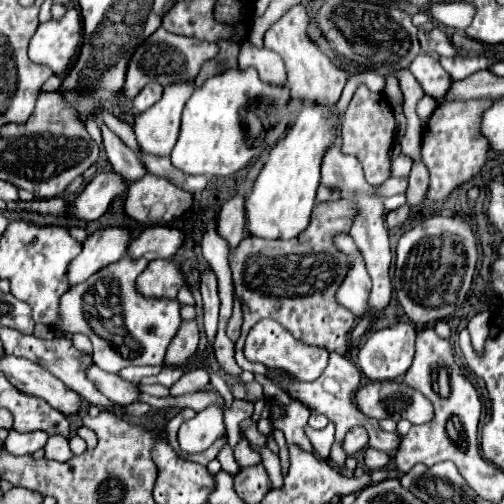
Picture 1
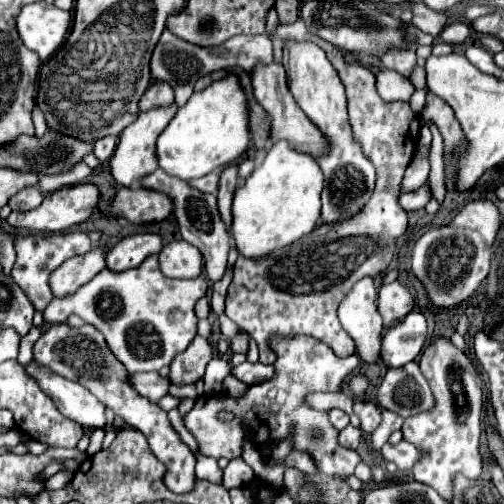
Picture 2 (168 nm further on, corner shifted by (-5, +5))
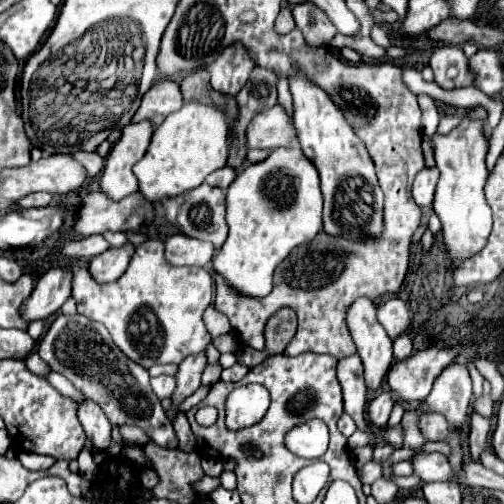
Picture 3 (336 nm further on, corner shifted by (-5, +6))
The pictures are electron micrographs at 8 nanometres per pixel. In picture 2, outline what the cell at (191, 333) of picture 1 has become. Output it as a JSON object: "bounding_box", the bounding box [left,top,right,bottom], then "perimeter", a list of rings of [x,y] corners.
{"bounding_box":[169,335,213,383],"perimeter":[[[195,335],[193,343],[181,353],[175,355],[173,363],[169,365],[171,373],[169,379],[173,383],[195,383],[203,377],[207,363],[213,359],[213,347],[201,335]]]}

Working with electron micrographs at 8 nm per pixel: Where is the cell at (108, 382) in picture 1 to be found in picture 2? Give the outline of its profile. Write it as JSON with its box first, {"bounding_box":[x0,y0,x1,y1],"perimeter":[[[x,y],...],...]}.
{"bounding_box":[127,373,169,401],"perimeter":[[[133,373],[127,375],[127,383],[143,397],[147,397],[149,401],[159,401],[163,395],[167,395],[167,387],[169,387],[169,379],[161,377],[159,373]]]}

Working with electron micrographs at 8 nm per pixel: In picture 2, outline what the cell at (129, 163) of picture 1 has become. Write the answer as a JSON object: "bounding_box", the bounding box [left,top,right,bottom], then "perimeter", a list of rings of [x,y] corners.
{"bounding_box":[139,169,229,283],"perimeter":[[[159,169],[153,175],[145,175],[145,179],[141,179],[139,185],[163,191],[173,199],[179,231],[181,231],[181,235],[183,235],[183,239],[187,243],[191,243],[193,247],[197,247],[201,251],[203,261],[205,261],[205,277],[207,277],[207,281],[217,283],[219,279],[223,279],[225,269],[227,269],[229,235],[227,235],[225,225],[223,225],[223,221],[219,217],[215,195],[205,195],[205,193],[189,187],[187,183],[181,183],[181,179],[173,179],[173,177],[165,175],[165,171],[159,171]]]}

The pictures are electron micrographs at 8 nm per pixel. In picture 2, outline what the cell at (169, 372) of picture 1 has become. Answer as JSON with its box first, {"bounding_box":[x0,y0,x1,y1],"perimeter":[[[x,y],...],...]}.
{"bounding_box":[221,375,245,399],"perimeter":[[[229,375],[229,377],[225,377],[223,381],[221,381],[221,393],[225,393],[225,395],[233,395],[235,399],[237,399],[237,395],[243,395],[243,391],[245,391],[245,383],[241,383],[239,379],[235,379],[233,375]]]}

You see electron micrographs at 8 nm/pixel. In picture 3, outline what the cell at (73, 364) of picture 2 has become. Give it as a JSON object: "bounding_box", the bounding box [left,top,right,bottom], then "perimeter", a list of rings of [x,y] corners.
{"bounding_box":[37,314,177,448],"perimeter":[[[81,314],[57,316],[51,328],[43,334],[37,346],[37,354],[51,366],[51,370],[63,374],[73,382],[89,400],[97,402],[111,424],[131,424],[143,428],[155,444],[163,448],[175,448],[177,436],[173,426],[149,384],[147,368],[129,360],[111,340],[105,326],[93,322]]]}

